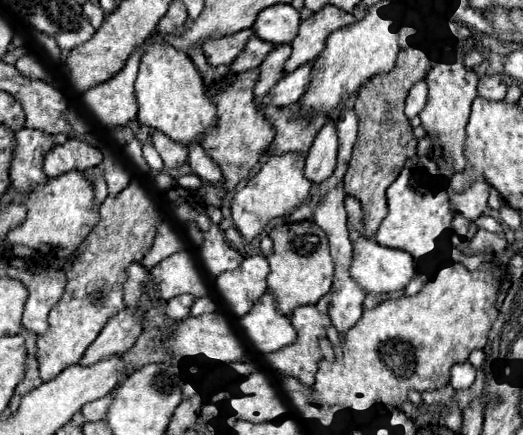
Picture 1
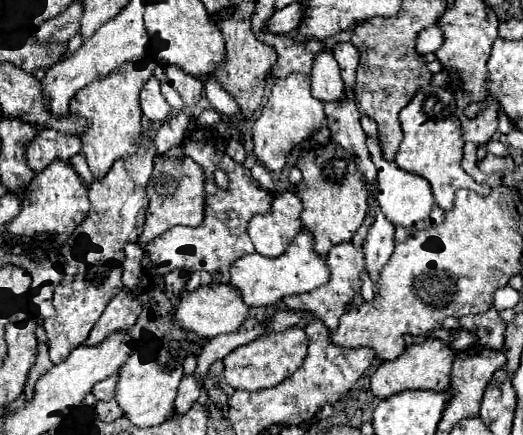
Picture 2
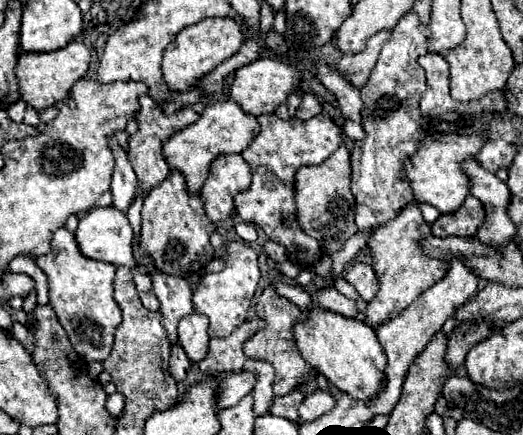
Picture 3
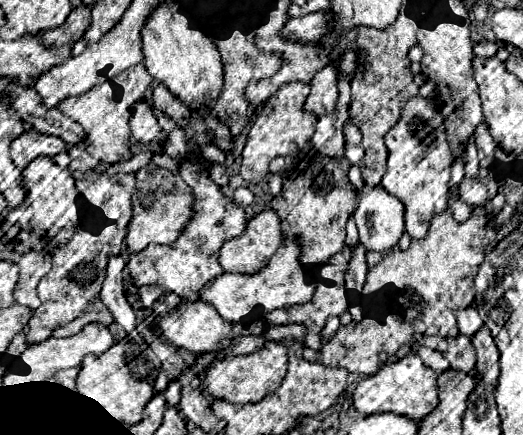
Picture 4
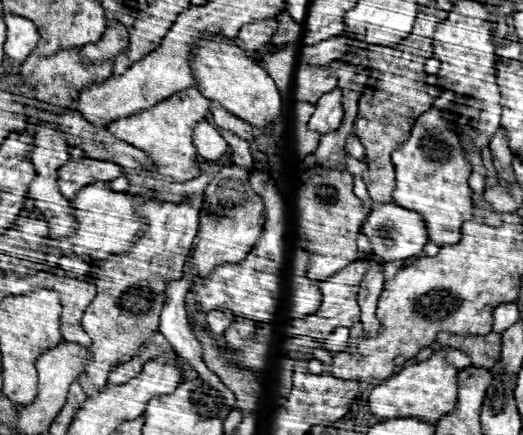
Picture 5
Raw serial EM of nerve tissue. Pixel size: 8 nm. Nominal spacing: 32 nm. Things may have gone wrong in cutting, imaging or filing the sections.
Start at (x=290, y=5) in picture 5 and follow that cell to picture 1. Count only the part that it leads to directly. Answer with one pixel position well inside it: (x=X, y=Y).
(x=278, y=22)

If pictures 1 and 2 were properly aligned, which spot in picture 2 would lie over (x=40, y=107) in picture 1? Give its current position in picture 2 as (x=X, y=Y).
(x=13, y=94)

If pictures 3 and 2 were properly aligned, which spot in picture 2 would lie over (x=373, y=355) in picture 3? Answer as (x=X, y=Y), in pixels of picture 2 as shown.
(x=157, y=23)

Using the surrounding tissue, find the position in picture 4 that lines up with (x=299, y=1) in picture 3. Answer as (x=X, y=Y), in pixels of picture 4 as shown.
(x=137, y=388)

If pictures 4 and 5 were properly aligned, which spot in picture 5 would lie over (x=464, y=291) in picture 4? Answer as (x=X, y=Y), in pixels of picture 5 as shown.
(x=508, y=289)

